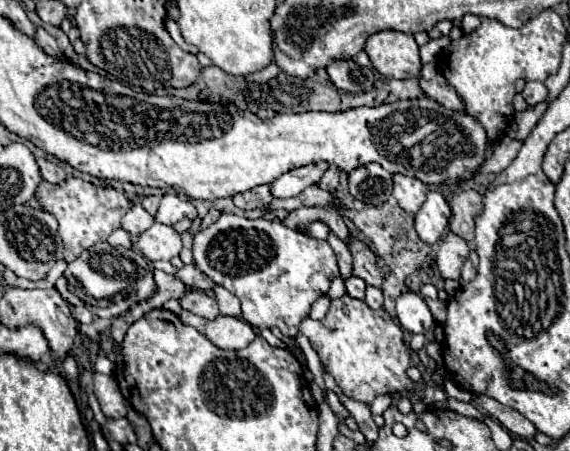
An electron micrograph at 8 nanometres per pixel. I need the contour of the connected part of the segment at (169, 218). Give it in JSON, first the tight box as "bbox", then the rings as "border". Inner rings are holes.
{"bbox":[156,193,196,225],"border":[[[166,193],[162,197],[162,203],[156,213],[156,221],[166,223],[166,225],[172,225],[182,219],[194,219],[194,217],[196,217],[196,207],[190,201],[180,199],[174,193]]]}

